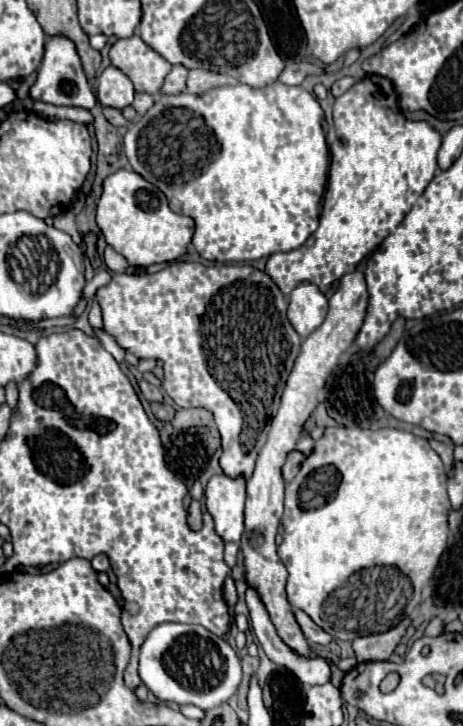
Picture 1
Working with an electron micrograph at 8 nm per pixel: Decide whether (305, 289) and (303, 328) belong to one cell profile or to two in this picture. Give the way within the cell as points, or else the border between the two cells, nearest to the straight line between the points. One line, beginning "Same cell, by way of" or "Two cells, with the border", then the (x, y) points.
Same cell, by way of (305, 302), (305, 319), (302, 326)

